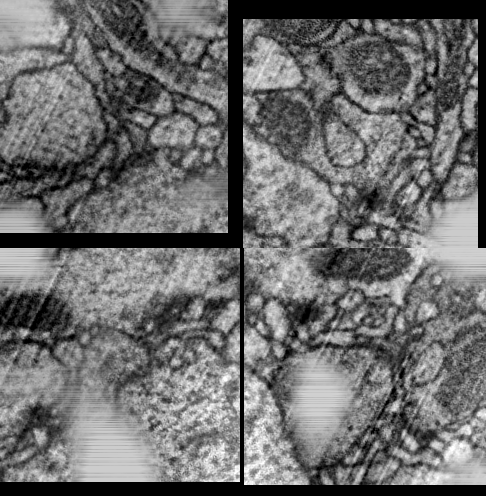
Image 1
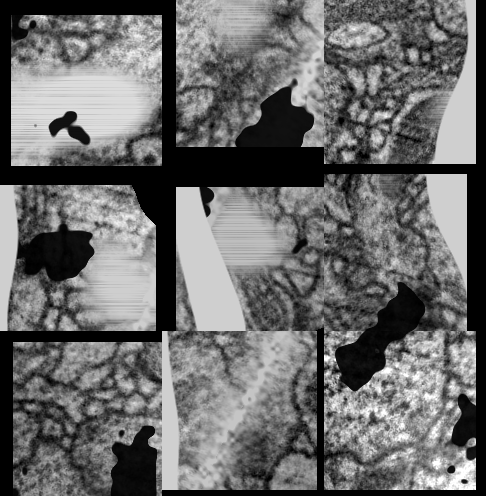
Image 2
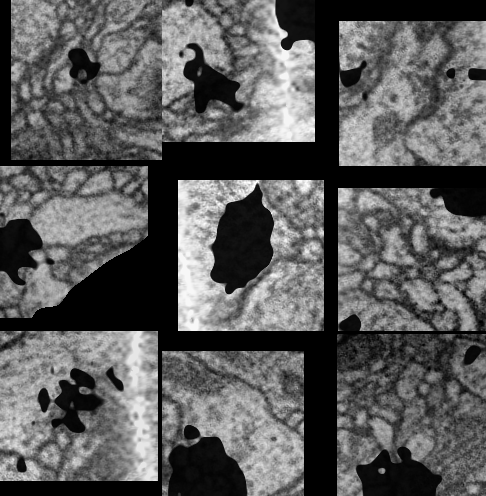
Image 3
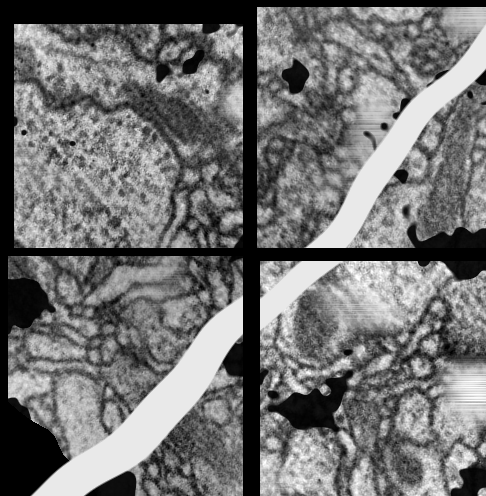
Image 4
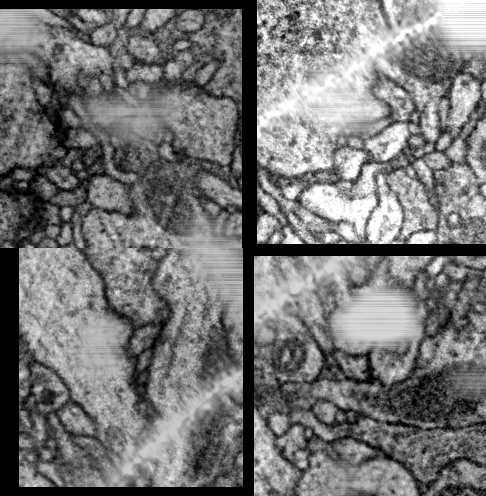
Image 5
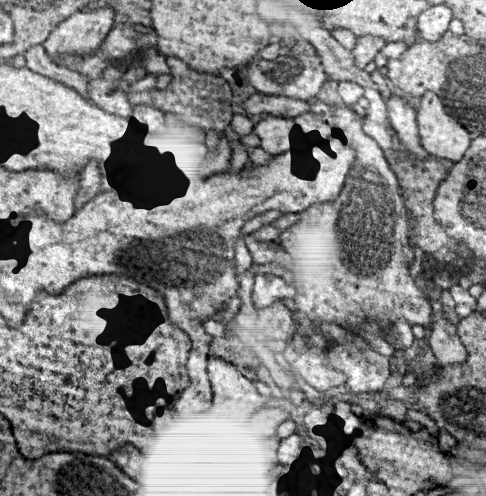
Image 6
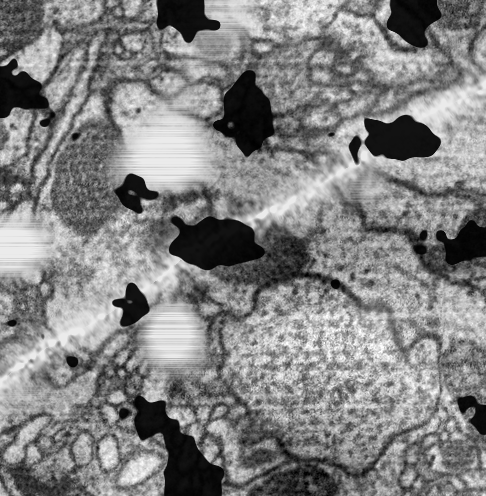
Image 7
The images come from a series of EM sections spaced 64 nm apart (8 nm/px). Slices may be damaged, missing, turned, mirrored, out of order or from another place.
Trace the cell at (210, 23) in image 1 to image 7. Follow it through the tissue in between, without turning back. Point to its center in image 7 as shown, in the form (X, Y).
(55, 93)

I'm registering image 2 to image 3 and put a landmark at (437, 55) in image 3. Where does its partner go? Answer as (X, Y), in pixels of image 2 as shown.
(343, 463)

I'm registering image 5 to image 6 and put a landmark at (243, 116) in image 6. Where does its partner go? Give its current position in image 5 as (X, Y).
(319, 295)

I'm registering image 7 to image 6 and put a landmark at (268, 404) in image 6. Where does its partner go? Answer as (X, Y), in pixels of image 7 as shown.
(135, 375)

